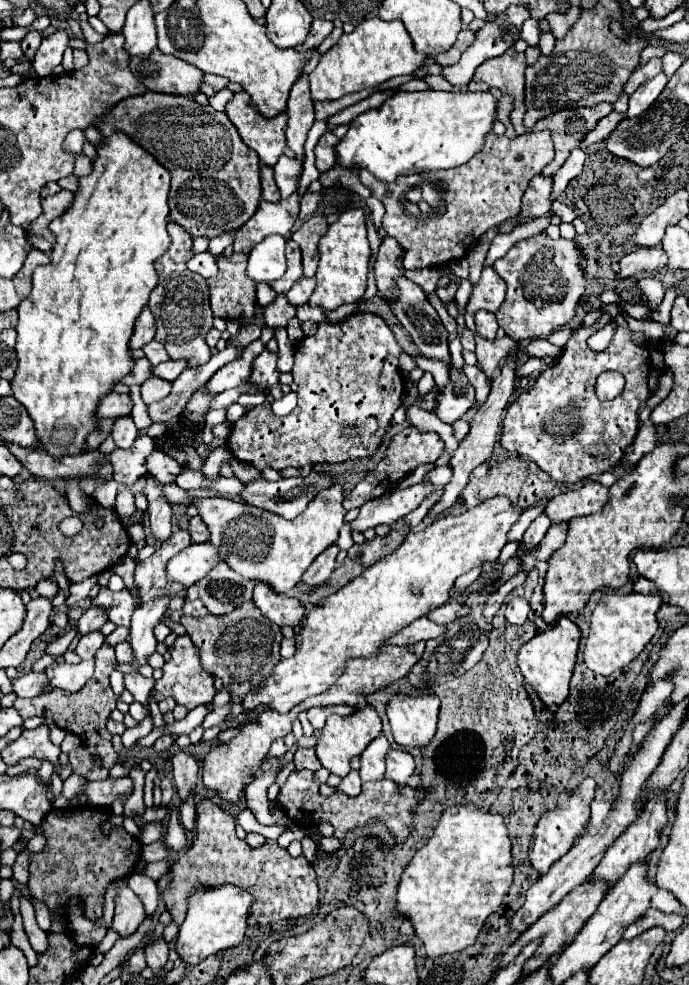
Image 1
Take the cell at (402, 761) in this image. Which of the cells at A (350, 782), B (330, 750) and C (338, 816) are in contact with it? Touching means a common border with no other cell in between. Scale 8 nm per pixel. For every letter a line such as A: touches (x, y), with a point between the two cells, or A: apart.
A: apart
B: apart
C: touches (395, 783)

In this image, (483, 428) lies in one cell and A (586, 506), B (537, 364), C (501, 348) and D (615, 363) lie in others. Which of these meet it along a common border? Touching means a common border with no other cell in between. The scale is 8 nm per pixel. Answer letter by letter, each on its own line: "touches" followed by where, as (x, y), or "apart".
A: apart
B: touches (517, 367)
C: touches (502, 363)
D: touches (502, 418)

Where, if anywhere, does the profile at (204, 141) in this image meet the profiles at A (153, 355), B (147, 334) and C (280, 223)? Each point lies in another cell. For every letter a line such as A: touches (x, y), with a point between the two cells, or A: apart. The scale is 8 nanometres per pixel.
A: apart
B: apart
C: touches (250, 216)

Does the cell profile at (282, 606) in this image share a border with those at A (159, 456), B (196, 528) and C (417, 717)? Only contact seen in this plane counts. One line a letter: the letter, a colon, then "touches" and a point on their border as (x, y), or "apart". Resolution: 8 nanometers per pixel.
A: apart
B: apart
C: apart

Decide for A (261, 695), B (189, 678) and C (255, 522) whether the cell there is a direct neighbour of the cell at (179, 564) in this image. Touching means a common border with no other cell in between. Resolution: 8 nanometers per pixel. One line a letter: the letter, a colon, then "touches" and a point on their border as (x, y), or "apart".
A: apart
B: apart
C: touches (216, 549)

